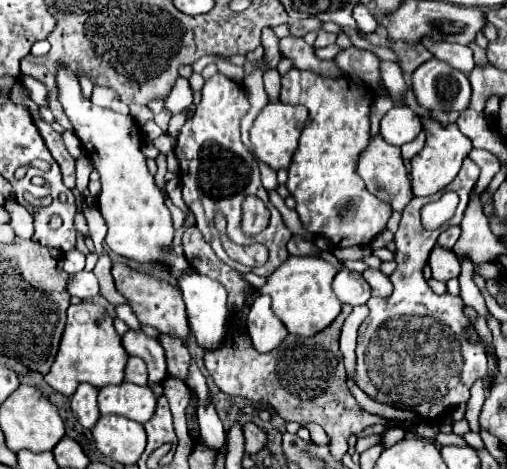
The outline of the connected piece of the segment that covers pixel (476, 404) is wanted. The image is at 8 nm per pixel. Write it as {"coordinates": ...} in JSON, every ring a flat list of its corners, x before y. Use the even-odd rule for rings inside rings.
{"coordinates":[[476,381,470,389,470,401,468,401,468,411,466,411,466,421,470,425,470,431,474,431,474,433,480,433,478,417,480,417,482,405,484,405,484,397,486,397,486,393,482,387,482,381]]}

